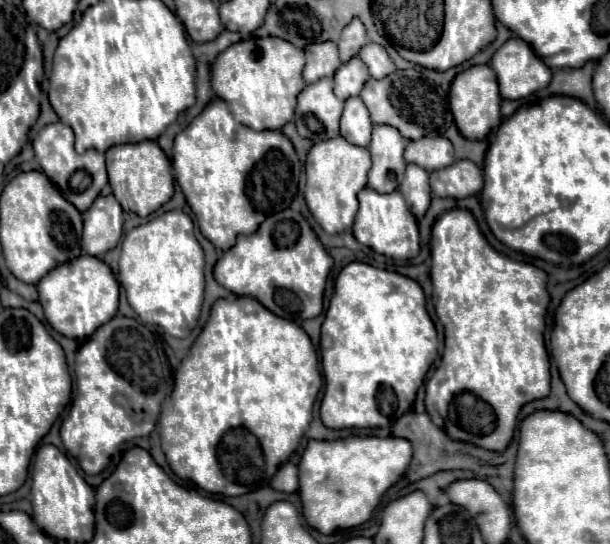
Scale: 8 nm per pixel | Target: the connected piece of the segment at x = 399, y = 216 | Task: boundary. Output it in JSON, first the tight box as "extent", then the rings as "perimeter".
{"extent":[352,187,420,259],"perimeter":[[[364,187],[358,193],[358,201],[360,201],[360,207],[358,207],[352,233],[362,245],[392,259],[412,259],[420,253],[420,235],[418,235],[416,217],[408,211],[400,191],[382,195],[382,193],[376,193],[374,189]]]}

